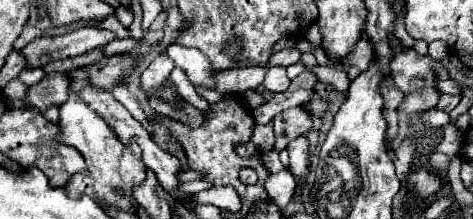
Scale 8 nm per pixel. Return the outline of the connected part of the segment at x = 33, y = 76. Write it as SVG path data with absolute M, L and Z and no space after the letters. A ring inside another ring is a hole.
M24 68L20 72L18 78L27 86L31 86L31 85L37 84L39 81L41 81L45 75L46 75L46 73L41 69Z

